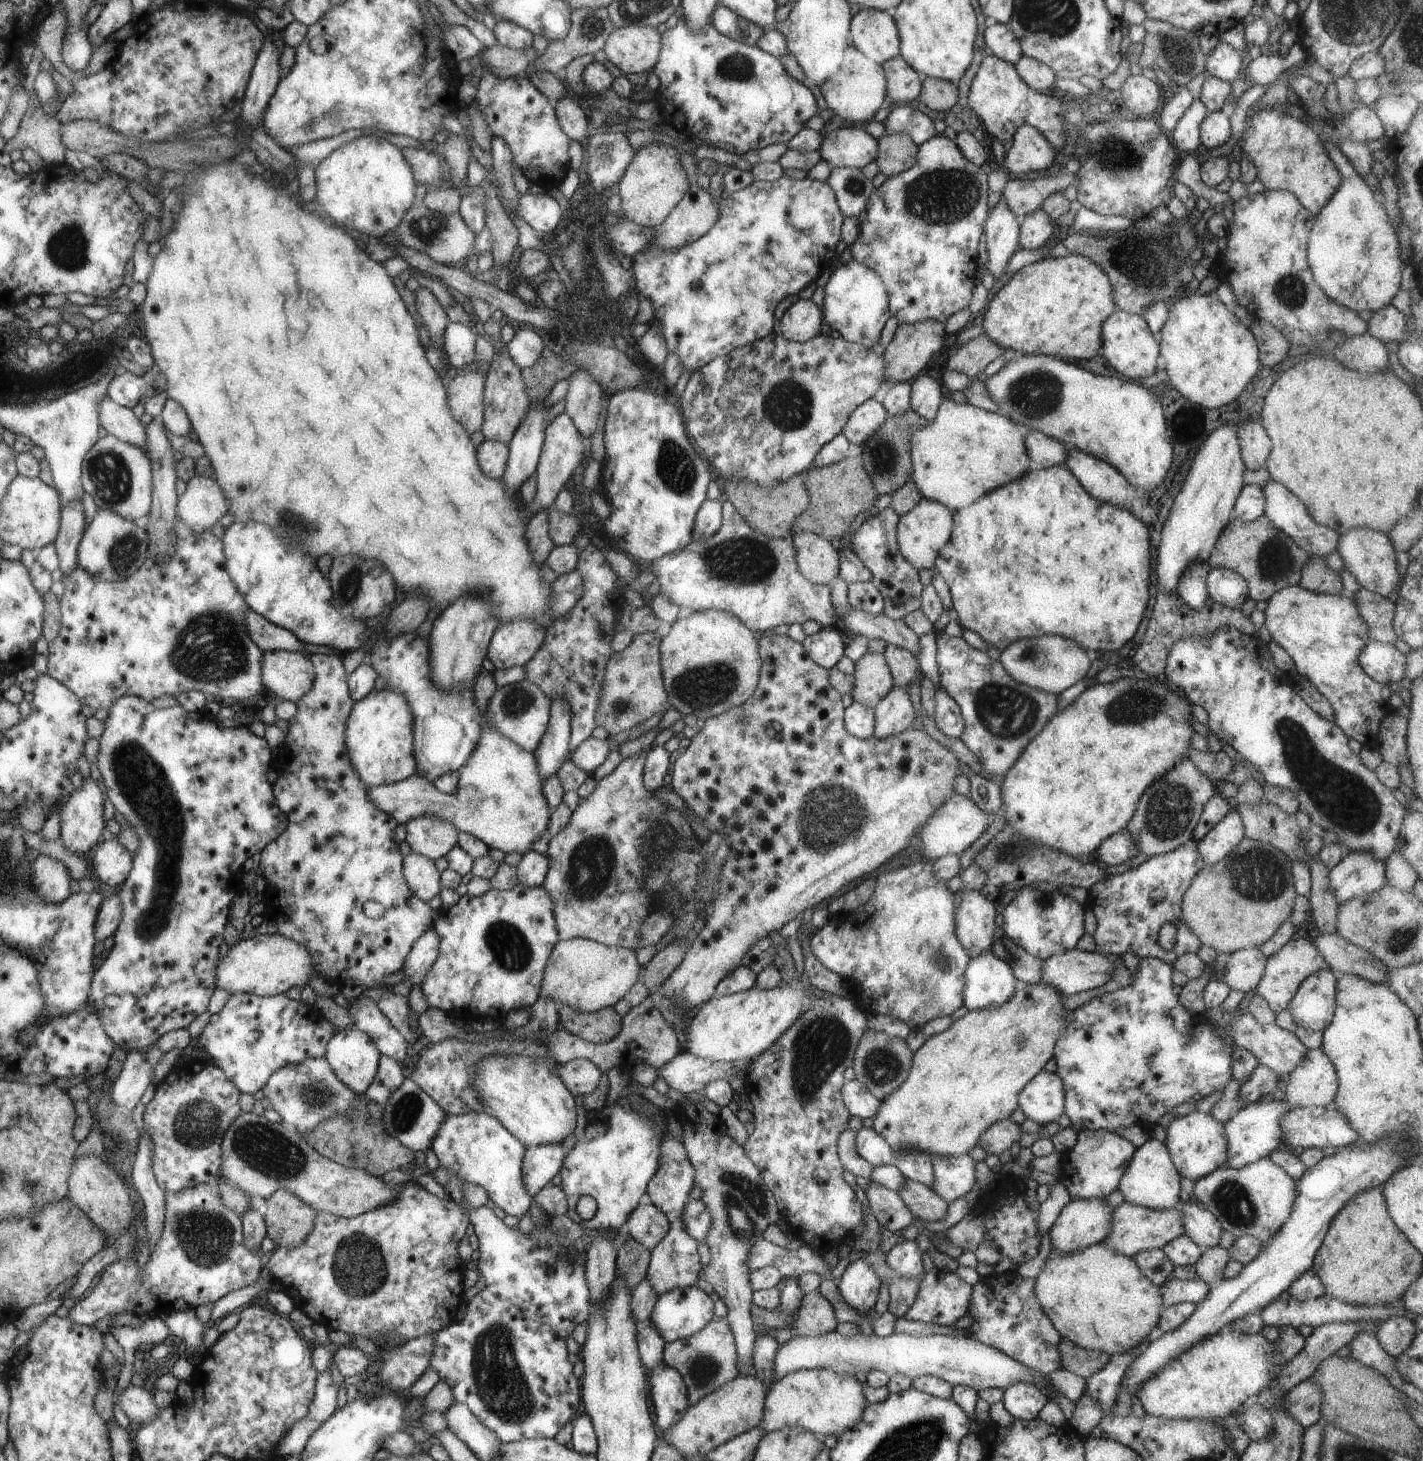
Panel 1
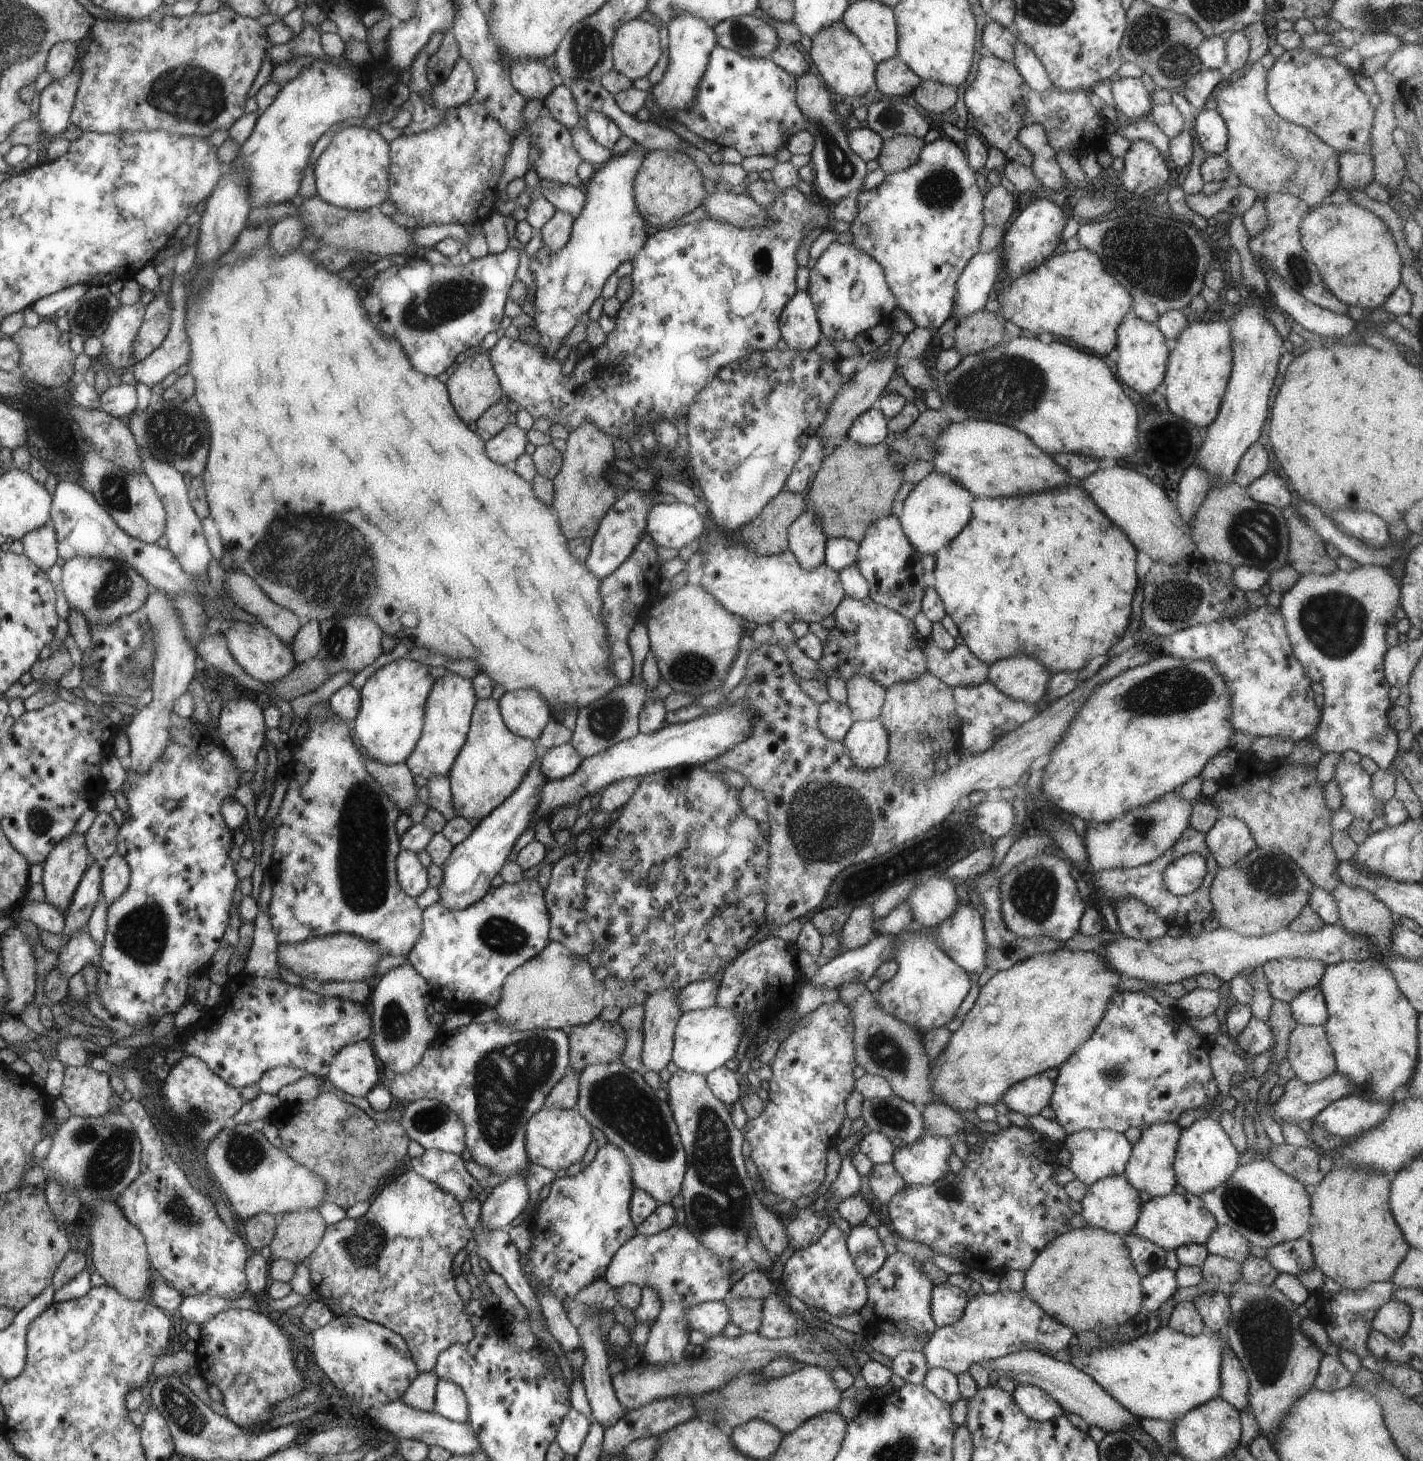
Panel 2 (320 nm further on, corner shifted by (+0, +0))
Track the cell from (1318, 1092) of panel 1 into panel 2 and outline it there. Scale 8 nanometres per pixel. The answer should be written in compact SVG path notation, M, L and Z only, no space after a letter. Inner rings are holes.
M1297 1024L1288 1035L1288 1040L1286 1056L1292 1070L1302 1082L1320 1082L1338 1071L1323 1025Z

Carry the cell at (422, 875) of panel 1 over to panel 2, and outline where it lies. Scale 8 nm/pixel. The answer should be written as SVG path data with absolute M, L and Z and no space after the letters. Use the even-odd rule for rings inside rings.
M402 850L396 857L397 881L408 896L416 898L428 888L426 868L416 858L416 853Z

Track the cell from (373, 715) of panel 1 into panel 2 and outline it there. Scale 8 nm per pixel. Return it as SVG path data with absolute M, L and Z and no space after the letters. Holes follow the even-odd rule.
M406 656L378 668L367 679L362 689L359 690L361 703L358 716L353 722L353 731L365 748L366 756L387 765L404 763L408 760L424 733L425 708L433 688L434 677L428 672L428 668L420 661L408 659Z

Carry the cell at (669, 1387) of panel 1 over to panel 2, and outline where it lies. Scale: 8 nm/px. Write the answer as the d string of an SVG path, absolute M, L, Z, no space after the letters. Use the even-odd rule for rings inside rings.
M674 1223L672 1226L670 1226L670 1228L663 1230L662 1232L657 1232L653 1235L643 1235L642 1233L637 1233L636 1236L633 1236L633 1238L630 1239L628 1243L624 1244L624 1246L620 1248L617 1254L613 1256L613 1262L610 1263L609 1270L606 1271L606 1276L604 1278L610 1283L610 1286L612 1286L612 1288L618 1288L622 1285L625 1285L626 1283L635 1284L639 1287L652 1287L658 1293L658 1296L661 1297L661 1312L657 1316L657 1320L654 1321L654 1324L651 1324L648 1339L645 1344L645 1357L650 1364L663 1365L664 1363L680 1362L680 1359L685 1352L685 1348L689 1346L688 1338L691 1331L690 1320L689 1316L687 1315L689 1309L694 1305L705 1303L706 1301L724 1301L729 1294L729 1289L731 1289L733 1285L732 1278L730 1277L732 1276L733 1272L734 1271L732 1270L732 1261L730 1259L727 1259L726 1257L723 1257L722 1255L719 1255L718 1253L715 1253L712 1249L708 1248L704 1241L701 1240L701 1237L696 1236L694 1232L692 1232L690 1228L686 1226L686 1224L678 1225L678 1223Z

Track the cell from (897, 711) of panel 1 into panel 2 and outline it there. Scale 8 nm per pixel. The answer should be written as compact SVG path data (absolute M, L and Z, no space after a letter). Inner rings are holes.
M881 720L856 721L841 740L855 767L863 771L886 763L889 736Z

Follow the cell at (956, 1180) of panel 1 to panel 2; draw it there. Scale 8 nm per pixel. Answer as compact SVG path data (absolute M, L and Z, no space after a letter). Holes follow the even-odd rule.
M924 1134L918 1137L918 1140L912 1141L911 1145L897 1148L894 1151L891 1163L907 1185L922 1185L927 1187L950 1172L948 1157L952 1152L953 1148L949 1139Z

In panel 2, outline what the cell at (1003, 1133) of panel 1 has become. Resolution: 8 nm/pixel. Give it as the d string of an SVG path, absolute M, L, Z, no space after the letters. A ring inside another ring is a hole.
M934 1101L921 1108L920 1111L926 1135L948 1139L958 1135L964 1128L965 1118L943 1102Z

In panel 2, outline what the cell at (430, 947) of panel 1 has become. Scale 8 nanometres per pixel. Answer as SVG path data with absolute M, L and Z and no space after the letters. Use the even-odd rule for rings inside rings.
M408 962L393 968L386 974L375 979L371 986L368 1000L369 1011L372 1013L373 1034L369 1036L374 1045L382 1066L392 1070L394 1074L410 1072L412 1067L422 1060L425 1050L436 1044L439 1030L451 1031L471 1023L471 1010L449 1010L440 1028L428 1017L428 1005L433 1001L431 986L426 979Z

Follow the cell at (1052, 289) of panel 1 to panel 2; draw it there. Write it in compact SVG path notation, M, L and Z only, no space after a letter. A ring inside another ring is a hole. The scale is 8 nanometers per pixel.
M1064 250L1050 257L1038 268L1015 278L998 292L1000 312L1005 320L1030 330L1036 336L1043 332L1060 340L1068 338L1084 350L1098 356L1115 354L1117 328L1132 314L1133 296L1107 270L1091 250Z

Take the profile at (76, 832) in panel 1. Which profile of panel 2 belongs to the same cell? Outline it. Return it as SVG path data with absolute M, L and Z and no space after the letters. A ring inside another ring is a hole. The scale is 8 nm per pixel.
M84 834L62 839L43 864L41 883L45 901L65 914L92 862Z

